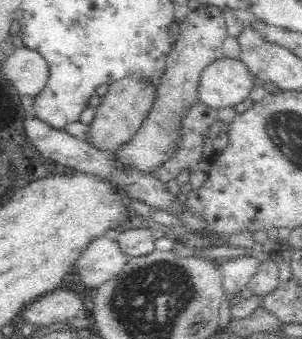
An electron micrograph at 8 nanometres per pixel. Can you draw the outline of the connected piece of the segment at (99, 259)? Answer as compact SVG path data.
M111 233L97 237L81 252L75 271L87 287L98 288L119 275L129 258Z

